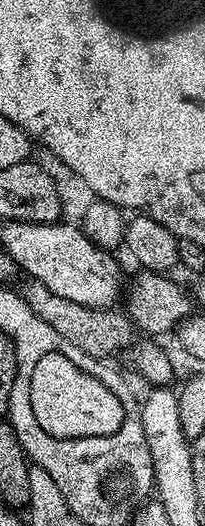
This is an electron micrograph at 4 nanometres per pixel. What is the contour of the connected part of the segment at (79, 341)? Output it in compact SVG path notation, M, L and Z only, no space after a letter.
M30 279L24 280L24 282L21 296L33 311L33 315L37 315L37 319L45 319L45 323L49 323L49 327L53 327L53 331L57 331L57 335L65 335L65 339L69 339L69 343L73 343L73 347L85 351L91 357L100 359L115 359L111 357L117 356L122 349L130 350L132 348L137 337L137 330L131 324L126 312L119 310L118 313L118 308L115 307L110 309L85 307L81 303L73 303L73 299L65 299L62 295L49 291L49 287L45 287L45 283Z

